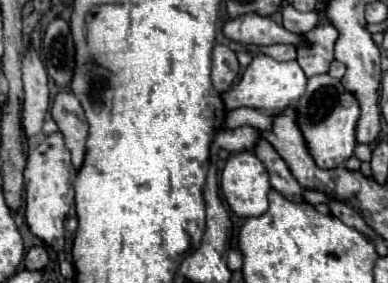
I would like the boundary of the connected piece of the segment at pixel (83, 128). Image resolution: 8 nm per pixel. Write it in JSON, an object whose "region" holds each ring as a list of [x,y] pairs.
{"region":[[[58,92],[52,104],[52,118],[72,154],[72,166],[78,170],[84,160],[88,136],[88,122],[78,98],[72,92]]]}

